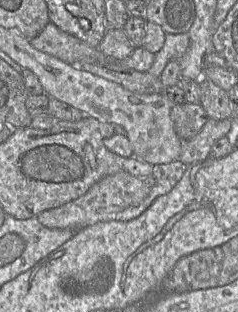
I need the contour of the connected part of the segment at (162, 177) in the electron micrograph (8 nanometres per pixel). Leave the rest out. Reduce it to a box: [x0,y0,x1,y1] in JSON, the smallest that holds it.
[36,160,187,230]

